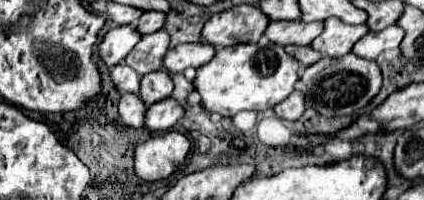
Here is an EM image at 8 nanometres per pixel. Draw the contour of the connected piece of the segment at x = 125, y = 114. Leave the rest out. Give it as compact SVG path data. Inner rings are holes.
M123 94L119 100L119 114L123 118L123 124L131 128L141 128L145 122L147 104L141 100L139 94Z

